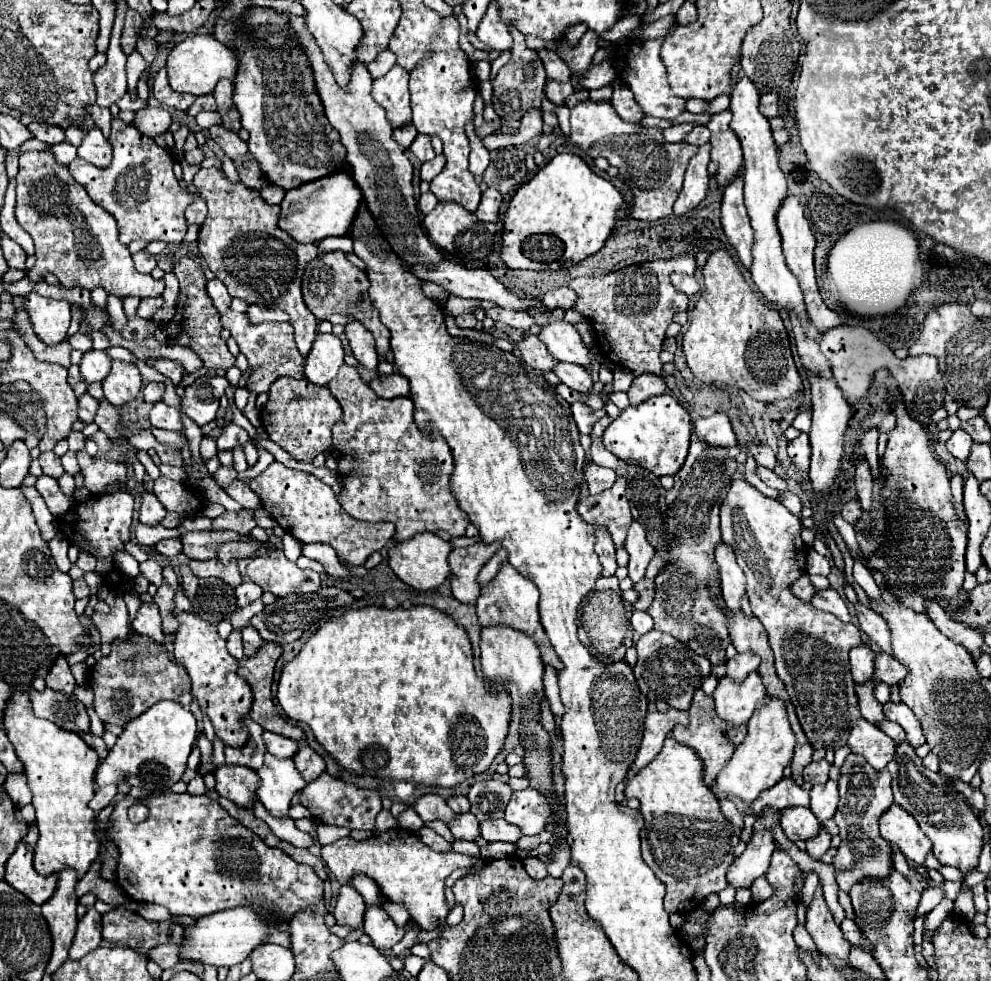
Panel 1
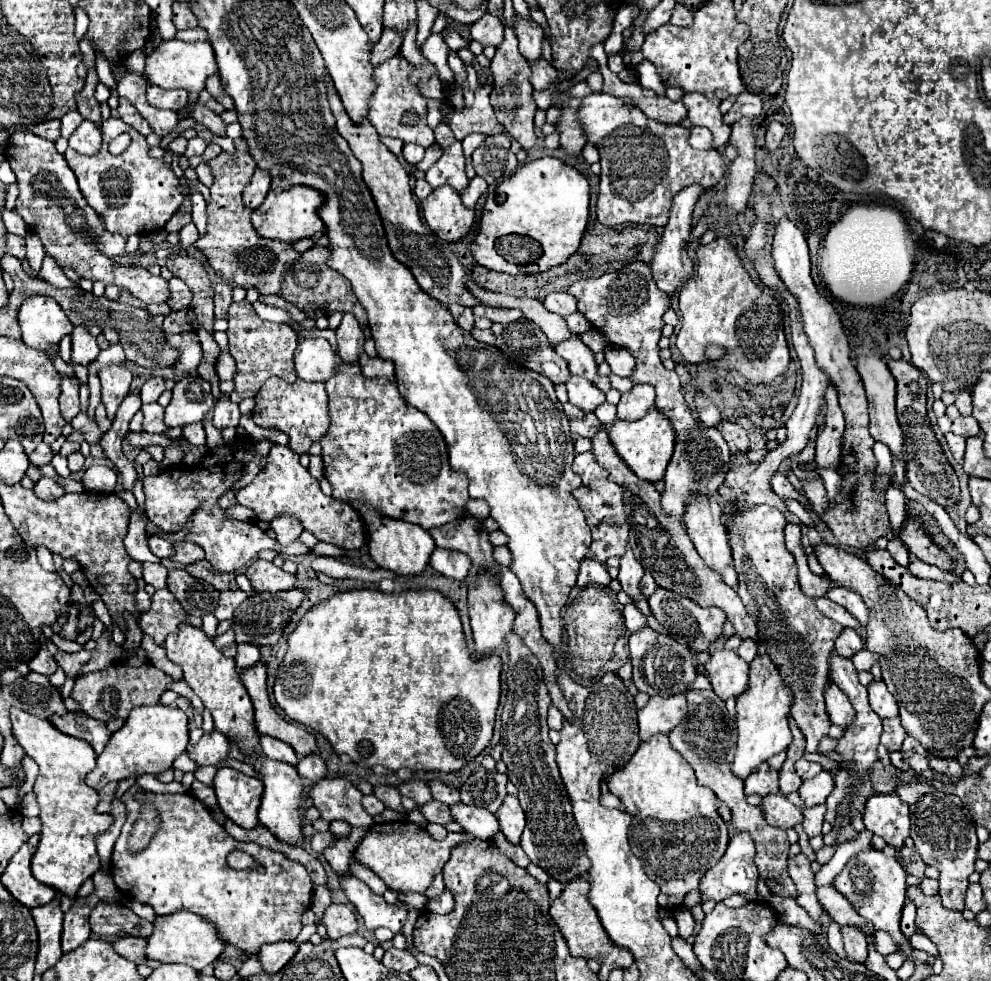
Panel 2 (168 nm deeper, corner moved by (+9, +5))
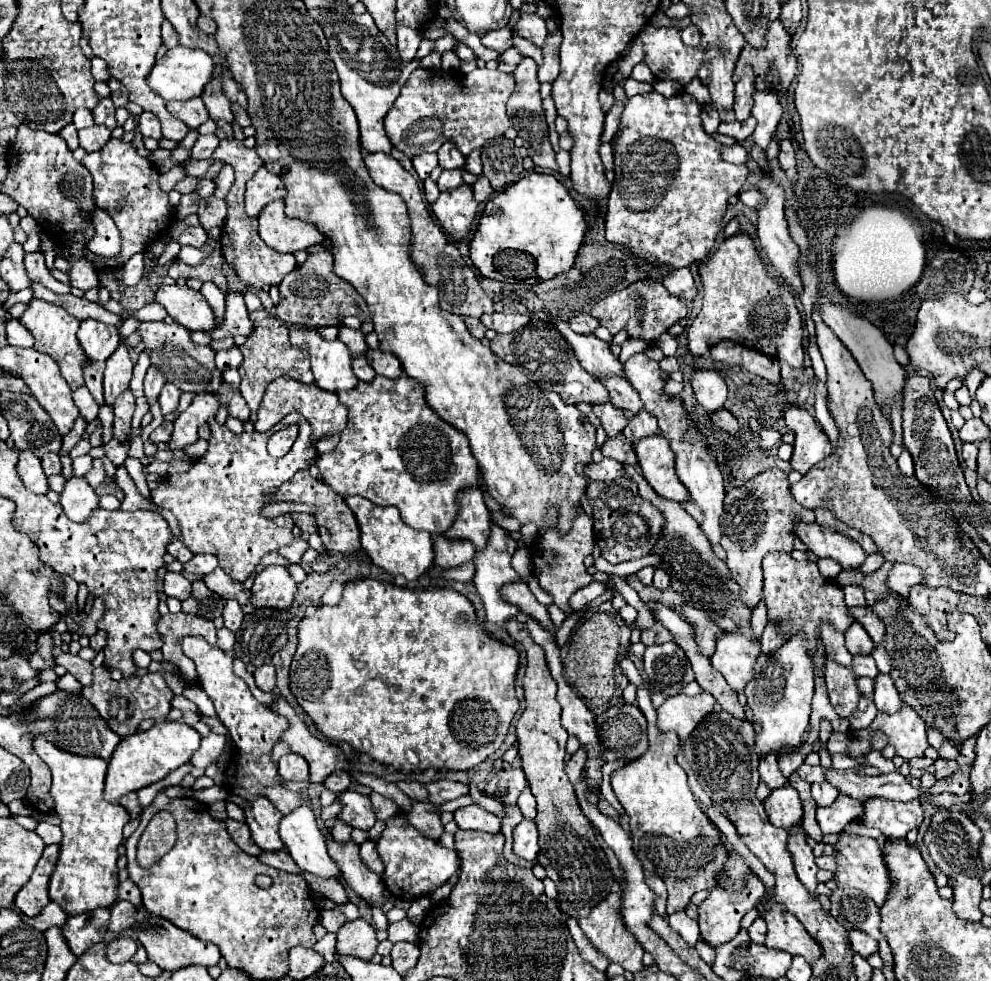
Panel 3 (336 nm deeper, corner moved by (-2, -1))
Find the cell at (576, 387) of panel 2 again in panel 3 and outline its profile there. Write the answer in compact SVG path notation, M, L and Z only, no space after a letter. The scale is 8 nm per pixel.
M601 404L601 406L593 406L597 418L601 420L601 426L605 428L607 436L613 438L615 434L621 434L623 428L627 426L627 418L623 416L623 412L619 408L615 408L613 404Z

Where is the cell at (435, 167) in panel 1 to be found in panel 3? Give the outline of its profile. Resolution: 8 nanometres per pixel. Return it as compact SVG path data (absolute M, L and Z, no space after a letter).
M447 140L441 148L439 148L439 152L437 152L437 156L439 156L439 166L441 168L463 168L465 166L465 156L457 150L457 146L451 142L451 140Z

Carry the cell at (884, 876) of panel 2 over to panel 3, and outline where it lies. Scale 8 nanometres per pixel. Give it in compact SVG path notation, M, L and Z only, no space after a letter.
M845 832L839 834L835 848L835 858L837 858L837 870L835 870L835 882L837 888L857 888L861 892L865 892L877 906L883 906L883 902L887 900L889 888L891 888L891 880L889 880L889 872L887 866L883 862L883 852L877 840L873 838L865 838L865 836L849 836Z

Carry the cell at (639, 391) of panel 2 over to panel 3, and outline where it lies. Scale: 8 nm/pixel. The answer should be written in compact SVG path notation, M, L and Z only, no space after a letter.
M641 410L639 414L635 414L633 420L629 420L629 424L625 426L623 434L625 438L635 444L639 442L641 438L647 438L647 436L653 436L657 432L657 418L651 416L647 410Z

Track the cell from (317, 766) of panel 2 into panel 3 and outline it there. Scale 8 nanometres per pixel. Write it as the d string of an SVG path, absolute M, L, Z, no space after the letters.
M339 770L339 772L331 774L331 776L327 776L327 780L323 782L323 786L325 786L327 790L335 792L335 794L341 794L343 790L349 790L349 786L351 786L351 776L349 776L347 772Z

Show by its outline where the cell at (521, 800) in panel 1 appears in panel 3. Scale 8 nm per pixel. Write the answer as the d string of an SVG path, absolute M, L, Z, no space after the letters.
M523 820L513 832L513 852L525 860L535 860L539 854L537 826L533 820Z

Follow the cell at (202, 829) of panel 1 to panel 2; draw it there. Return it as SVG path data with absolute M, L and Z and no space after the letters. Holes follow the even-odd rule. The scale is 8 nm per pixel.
M130 790L122 794L122 802L126 804L126 822L114 844L112 870L110 870L114 884L122 894L152 906L158 916L168 916L180 910L194 912L214 922L220 930L220 936L224 936L228 944L238 946L244 954L256 954L262 944L278 942L278 940L294 940L300 934L302 930L300 918L310 906L312 890L314 890L314 884L302 864L294 864L294 860L288 860L286 856L280 856L280 852L272 852L270 848L260 848L258 844L252 842L232 840L232 836L228 836L228 832L224 832L224 828L214 820L210 810L204 808L202 802L198 802L192 794L146 794L146 798L154 804L158 812L160 828L152 836L146 848L138 852L130 852L128 838L132 834L134 822L140 816L142 804L130 794ZM232 850L250 852L250 856L264 866L264 874L258 874L254 870L232 870L226 864L226 856Z

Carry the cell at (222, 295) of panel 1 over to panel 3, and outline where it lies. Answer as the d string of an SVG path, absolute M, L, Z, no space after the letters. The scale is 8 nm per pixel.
M231 292L227 296L227 310L225 310L225 320L223 320L221 328L229 336L237 336L237 334L249 336L251 334L253 322L249 320L249 312L247 312L243 296L239 292Z

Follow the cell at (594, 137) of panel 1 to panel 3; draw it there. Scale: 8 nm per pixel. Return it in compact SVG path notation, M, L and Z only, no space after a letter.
M657 92L629 98L615 144L615 180L609 194L605 216L605 238L625 246L637 260L657 268L683 268L695 260L703 260L715 246L729 196L739 194L747 180L747 166L721 160L721 142L711 138L701 124L701 106L685 92L665 98Z

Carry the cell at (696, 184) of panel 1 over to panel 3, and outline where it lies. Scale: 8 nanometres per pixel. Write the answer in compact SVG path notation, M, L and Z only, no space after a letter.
M681 268L681 270L673 270L663 278L663 286L677 298L683 300L695 300L697 296L697 288L693 282L693 276L689 272L689 268Z

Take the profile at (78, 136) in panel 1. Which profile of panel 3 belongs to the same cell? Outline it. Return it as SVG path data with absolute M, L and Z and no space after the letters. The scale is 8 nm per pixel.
M79 108L79 110L75 112L75 116L73 116L73 124L77 126L77 130L93 126L95 122L93 122L93 116L91 116L91 110L87 110L87 108Z

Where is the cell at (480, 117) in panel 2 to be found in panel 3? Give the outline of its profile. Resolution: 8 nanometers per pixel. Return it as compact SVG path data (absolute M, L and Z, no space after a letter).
M417 68L385 116L387 136L393 146L409 158L423 152L437 152L445 140L451 140L464 156L468 156L475 148L483 148L487 138L503 136L503 132L511 126L511 120L505 114L505 104L513 90L513 74L499 70L477 68L463 74L461 80L457 76L453 78L445 70Z

